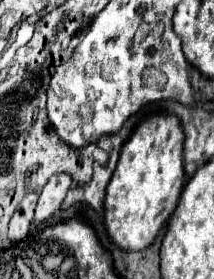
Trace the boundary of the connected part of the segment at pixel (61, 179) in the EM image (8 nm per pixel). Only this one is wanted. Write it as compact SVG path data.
M54 174L48 180L48 184L44 186L44 190L40 192L40 198L38 198L38 206L34 212L34 224L44 222L60 208L70 186L72 186L72 178L68 174Z

